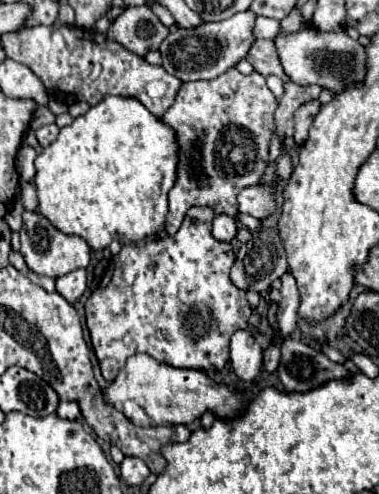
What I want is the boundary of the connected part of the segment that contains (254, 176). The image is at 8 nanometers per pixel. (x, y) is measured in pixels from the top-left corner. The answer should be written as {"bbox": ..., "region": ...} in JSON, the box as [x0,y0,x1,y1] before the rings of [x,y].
{"bbox":[161,69,277,235],"region":[[[229,69],[211,81],[183,83],[175,103],[161,117],[177,133],[179,173],[169,193],[169,215],[165,229],[173,235],[193,205],[207,205],[215,213],[237,215],[239,191],[257,185],[269,161],[269,141],[273,135],[273,113],[277,99],[259,73],[243,75]]]}

